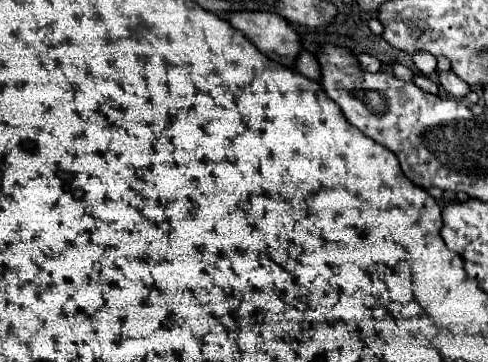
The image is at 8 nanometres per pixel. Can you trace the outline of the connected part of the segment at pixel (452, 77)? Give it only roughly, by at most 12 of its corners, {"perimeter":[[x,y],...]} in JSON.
{"perimeter":[[453,70],[441,72],[439,82],[451,96],[463,98],[469,84]]}

